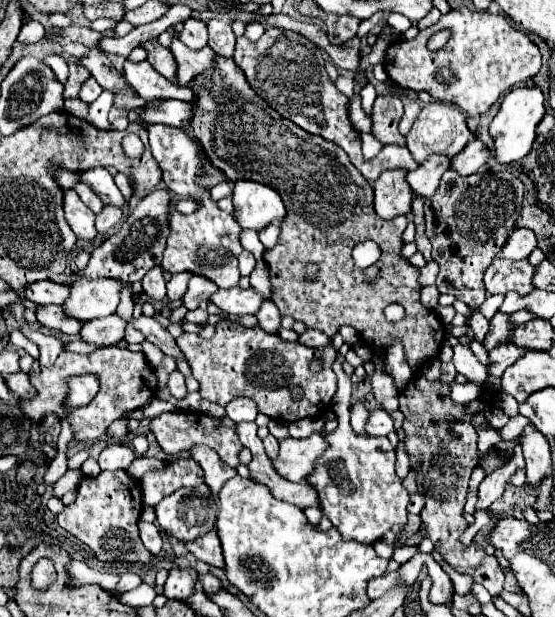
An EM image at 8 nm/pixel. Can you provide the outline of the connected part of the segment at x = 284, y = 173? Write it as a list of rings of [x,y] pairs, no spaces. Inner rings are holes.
[[[222,55],[216,57],[216,69],[200,73],[192,81],[192,89],[196,93],[198,109],[192,119],[192,135],[202,143],[206,155],[224,171],[228,181],[248,179],[266,183],[276,189],[286,205],[286,217],[282,221],[282,233],[276,247],[264,251],[264,261],[270,269],[272,295],[270,299],[276,303],[282,315],[292,315],[296,321],[304,321],[308,327],[334,337],[340,325],[350,325],[358,331],[360,339],[372,351],[386,351],[392,341],[402,341],[406,361],[416,373],[420,363],[428,363],[438,357],[440,347],[446,337],[446,329],[438,315],[420,303],[420,269],[414,267],[408,259],[400,255],[404,245],[402,233],[406,229],[406,217],[394,217],[390,221],[380,219],[374,211],[374,191],[370,183],[362,177],[362,173],[350,163],[346,151],[336,143],[322,139],[320,135],[310,135],[300,129],[292,121],[278,115],[262,97],[254,95],[246,77],[236,67],[234,59],[226,59]],[[362,241],[376,241],[382,249],[380,259],[366,269],[360,269],[352,261],[352,249]],[[306,265],[318,265],[318,273],[314,279],[306,277]],[[390,303],[400,303],[406,309],[406,317],[400,323],[388,323],[384,317],[384,307]]]

